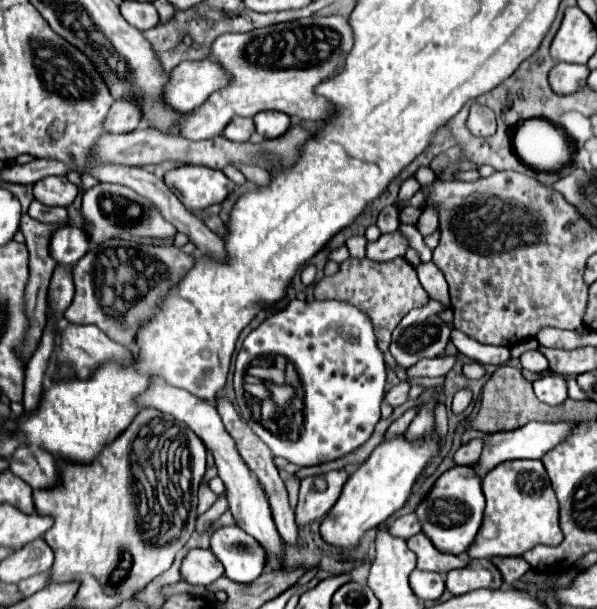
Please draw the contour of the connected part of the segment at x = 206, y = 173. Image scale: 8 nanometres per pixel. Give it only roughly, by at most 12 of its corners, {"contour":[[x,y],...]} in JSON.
{"contour":[[179,166],[165,184],[183,206],[221,204],[235,184],[203,166]]}

